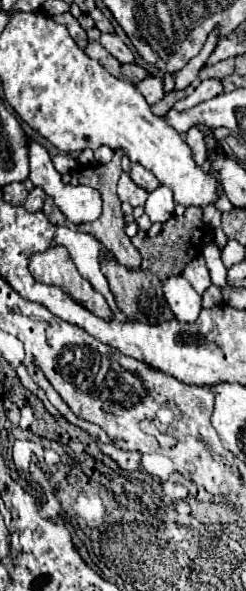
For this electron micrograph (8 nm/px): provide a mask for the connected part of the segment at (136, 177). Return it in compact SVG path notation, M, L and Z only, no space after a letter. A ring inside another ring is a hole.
M134 163L134 165L132 165L132 169L130 169L130 177L132 177L132 181L134 181L138 187L142 187L142 189L148 191L148 193L160 187L158 179L156 179L148 169L144 169L140 163Z

